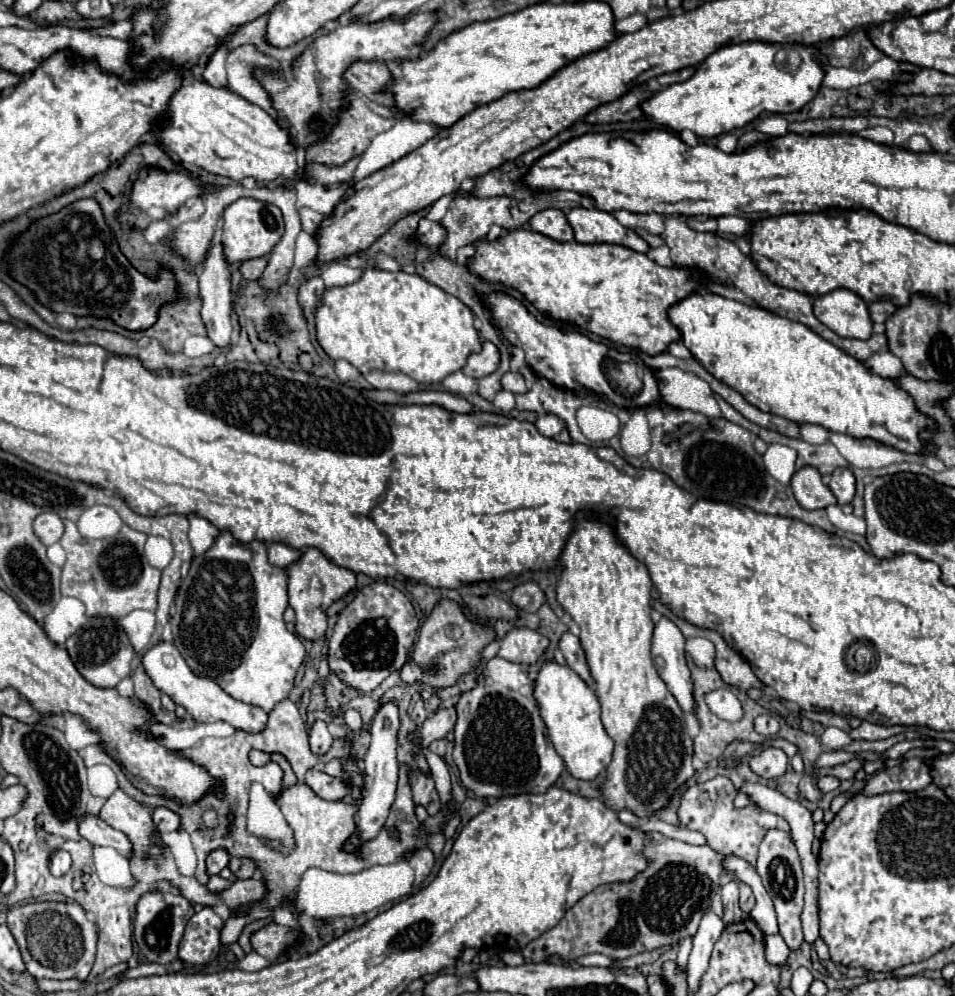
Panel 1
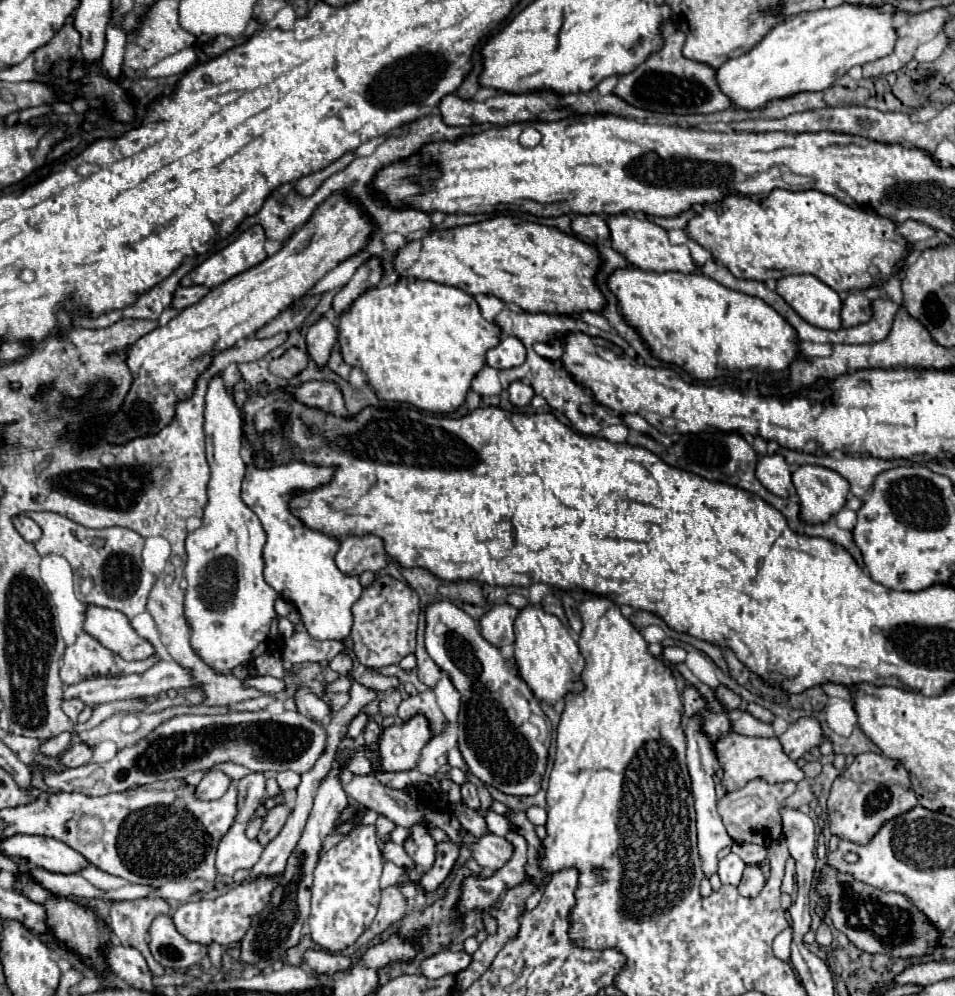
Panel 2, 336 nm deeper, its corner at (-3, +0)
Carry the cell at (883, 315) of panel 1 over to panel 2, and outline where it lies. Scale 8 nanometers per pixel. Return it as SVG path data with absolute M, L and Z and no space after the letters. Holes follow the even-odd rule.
M852 292L848 294L842 306L842 326L850 328L850 326L866 324L866 320L870 320L872 314L874 310L870 308L870 298L866 298L862 292Z

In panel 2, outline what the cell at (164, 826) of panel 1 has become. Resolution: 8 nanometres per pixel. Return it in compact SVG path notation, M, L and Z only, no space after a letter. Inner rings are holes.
M208 772L196 786L198 800L218 800L230 786L230 778L222 772Z

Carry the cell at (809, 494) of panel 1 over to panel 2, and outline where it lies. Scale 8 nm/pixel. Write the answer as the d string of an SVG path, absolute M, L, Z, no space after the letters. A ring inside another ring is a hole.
M780 454L760 456L756 476L776 496L782 496L782 498L796 496L796 488L792 484L792 472L790 472L790 466L784 460L784 456L780 456Z

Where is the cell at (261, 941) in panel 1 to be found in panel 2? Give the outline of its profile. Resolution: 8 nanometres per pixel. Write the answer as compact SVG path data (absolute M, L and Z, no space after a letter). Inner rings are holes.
M308 948L304 952L304 964L318 972L318 974L334 974L334 972L340 972L340 970L346 970L352 966L352 960L342 956L342 954L336 954L336 952L326 952L326 950L314 950L314 948Z

